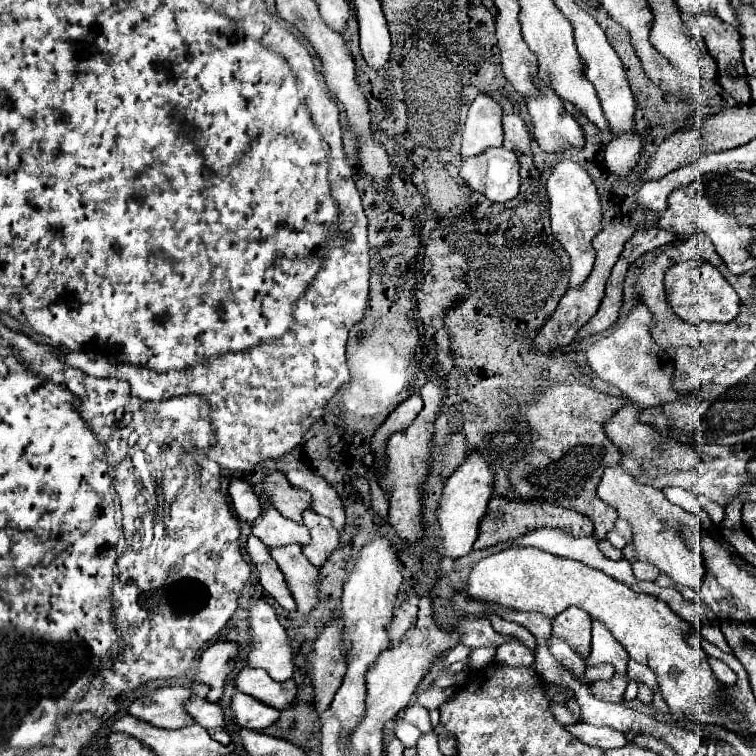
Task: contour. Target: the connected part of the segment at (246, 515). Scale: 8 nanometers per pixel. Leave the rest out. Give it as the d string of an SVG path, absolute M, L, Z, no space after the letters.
M232 480L228 492L232 496L234 510L236 510L236 514L238 514L240 520L254 522L260 516L260 510L262 510L260 496L252 490L252 486L248 482L244 482L244 480Z

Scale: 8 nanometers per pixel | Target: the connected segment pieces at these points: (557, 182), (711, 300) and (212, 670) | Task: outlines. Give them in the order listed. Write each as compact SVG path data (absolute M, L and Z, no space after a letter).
M560 154L552 170L552 176L548 178L548 196L550 196L552 232L562 242L562 246L572 258L570 286L572 288L582 286L592 272L592 264L596 256L592 238L602 230L602 212L600 212L600 200L598 200L596 186L580 164L574 164L568 156Z
M688 260L688 262L674 264L666 272L664 286L666 286L666 294L668 294L670 306L674 304L674 312L682 320L690 320L692 324L696 324L700 320L708 320L708 322L730 322L740 312L740 300L738 300L734 288L706 260Z
M216 642L204 650L200 658L200 672L194 676L194 682L202 682L210 686L208 700L218 702L224 692L226 676L234 668L234 660L238 658L238 644L234 642Z

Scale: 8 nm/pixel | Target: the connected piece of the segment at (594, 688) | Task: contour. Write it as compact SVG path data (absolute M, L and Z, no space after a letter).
M614 674L612 680L608 680L608 682L592 682L588 688L590 688L592 696L596 696L600 700L620 702L626 686L628 686L628 678L620 676L620 674Z

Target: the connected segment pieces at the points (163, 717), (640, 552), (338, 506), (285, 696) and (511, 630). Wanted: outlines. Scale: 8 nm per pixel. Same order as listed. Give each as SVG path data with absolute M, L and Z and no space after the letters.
M184 686L156 688L148 696L138 698L130 706L130 714L160 728L184 728L194 724L194 718L184 708L190 696L190 688Z
M620 466L616 468L606 468L602 482L598 486L598 498L612 508L616 508L618 516L624 518L634 534L634 548L636 548L636 558L640 562L652 564L664 574L668 574L676 584L690 586L698 590L702 586L702 578L706 576L706 562L700 552L692 552L686 544L684 538L680 536L678 528L692 528L692 530L704 530L704 532L716 532L716 538L722 536L718 532L718 526L710 520L708 514L702 514L698 518L696 514L690 514L682 510L680 506L674 506L666 500L662 490L654 486L644 486L636 482L632 476L628 476Z
M290 470L290 472L286 472L286 478L292 482L292 486L304 488L312 494L312 500L314 500L312 510L316 514L328 516L338 532L344 530L346 512L344 512L342 498L336 494L336 490L322 476L318 476L312 470L308 470L308 474L304 474L304 470Z
M246 666L236 678L236 686L240 692L254 696L260 702L266 702L268 706L272 706L276 710L284 710L284 708L292 706L292 702L296 698L296 682L294 680L276 682L262 668Z
M490 615L490 621L496 632L504 635L511 635L521 640L533 653L536 648L536 640L534 636L523 626L503 620L497 615Z

